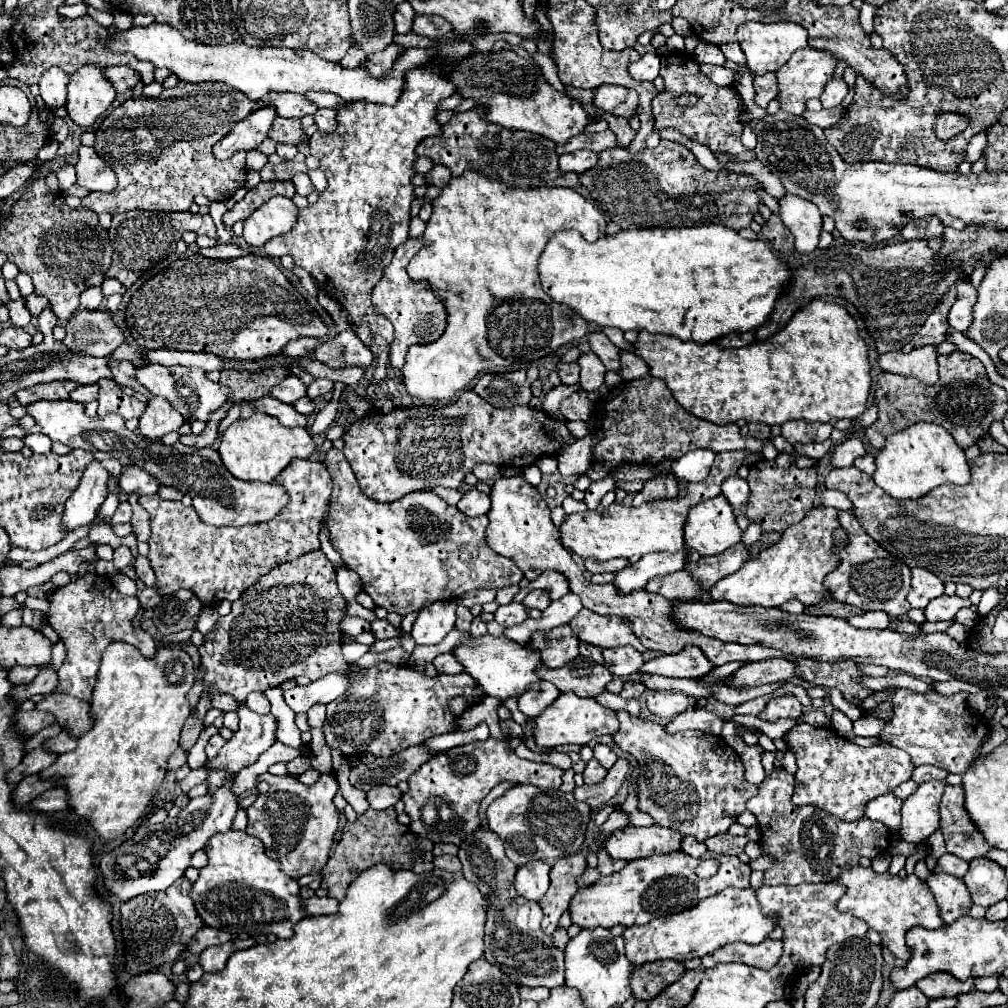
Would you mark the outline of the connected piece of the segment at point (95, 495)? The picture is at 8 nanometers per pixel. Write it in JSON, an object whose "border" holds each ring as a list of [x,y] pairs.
{"border":[[[92,461],[80,479],[80,485],[64,505],[64,515],[62,515],[64,531],[74,531],[78,527],[90,525],[96,519],[98,507],[108,497],[106,481],[108,481],[108,471],[100,465],[100,461]]]}

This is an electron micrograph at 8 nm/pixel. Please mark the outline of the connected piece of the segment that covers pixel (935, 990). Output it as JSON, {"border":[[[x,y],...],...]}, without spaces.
{"border":[[[930,973],[924,979],[916,983],[916,987],[930,999],[936,997],[954,997],[962,993],[970,993],[974,989],[974,977],[968,977],[966,981],[956,979],[950,973]]]}

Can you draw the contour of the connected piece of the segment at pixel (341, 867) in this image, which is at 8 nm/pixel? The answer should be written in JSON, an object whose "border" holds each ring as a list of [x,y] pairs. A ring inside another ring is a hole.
{"border":[[[394,807],[384,809],[384,811],[374,811],[368,809],[366,813],[358,815],[358,819],[354,823],[346,823],[342,829],[342,837],[336,843],[334,851],[330,853],[328,863],[322,869],[322,881],[328,885],[328,897],[334,897],[338,901],[344,899],[344,893],[348,889],[348,885],[354,881],[354,877],[358,877],[358,873],[362,873],[364,869],[376,865],[376,863],[388,863],[394,869],[412,869],[416,873],[424,873],[430,871],[432,865],[432,843],[428,839],[418,839],[414,837],[414,833],[400,825],[396,821],[396,811]],[[418,851],[424,851],[422,855]]]}

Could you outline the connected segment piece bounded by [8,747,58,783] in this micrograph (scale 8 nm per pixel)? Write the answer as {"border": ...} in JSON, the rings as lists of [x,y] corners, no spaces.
{"border":[[[36,747],[34,751],[30,751],[22,761],[20,761],[20,765],[18,767],[14,767],[10,773],[8,773],[8,781],[10,783],[18,783],[18,781],[22,781],[24,777],[28,777],[28,775],[34,775],[34,773],[40,773],[40,771],[44,771],[46,767],[50,767],[54,761],[56,761],[56,753],[50,753],[48,749],[44,749],[44,747]]]}

